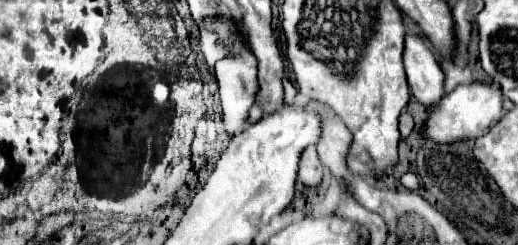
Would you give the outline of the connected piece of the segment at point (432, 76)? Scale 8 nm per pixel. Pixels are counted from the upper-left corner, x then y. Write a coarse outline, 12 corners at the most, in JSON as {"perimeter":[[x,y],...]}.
{"perimeter":[[418,33],[404,37],[410,91],[424,105],[444,95],[444,71]]}

